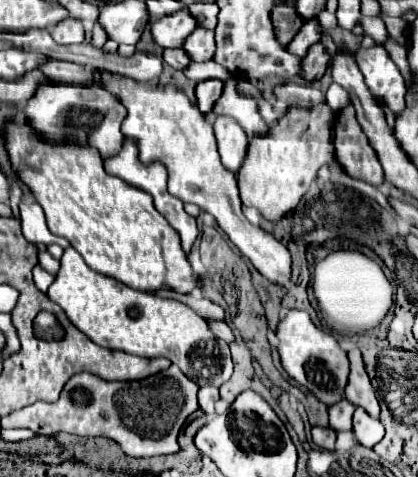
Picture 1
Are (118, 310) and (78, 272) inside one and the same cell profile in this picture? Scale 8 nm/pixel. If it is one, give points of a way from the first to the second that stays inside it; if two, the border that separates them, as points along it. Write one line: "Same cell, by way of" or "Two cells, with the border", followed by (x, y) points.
Same cell, by way of (98, 294)

